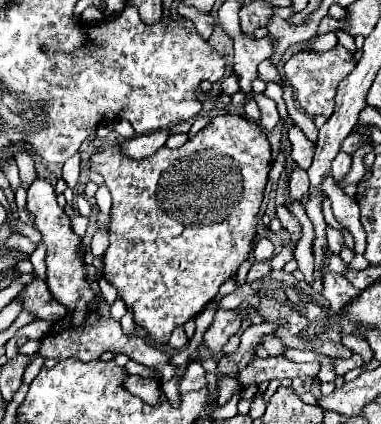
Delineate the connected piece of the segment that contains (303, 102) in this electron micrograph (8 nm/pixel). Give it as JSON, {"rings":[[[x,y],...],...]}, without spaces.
{"rings":[[[337,44],[333,50],[329,50],[325,54],[317,54],[317,52],[309,52],[309,50],[301,50],[301,52],[293,54],[285,62],[283,74],[285,74],[287,84],[295,92],[295,100],[297,100],[299,108],[307,116],[323,114],[325,118],[329,118],[333,112],[333,106],[335,106],[335,90],[337,90],[339,82],[345,80],[355,70],[355,64],[357,62],[355,62],[353,54],[347,52],[341,44]]]}

